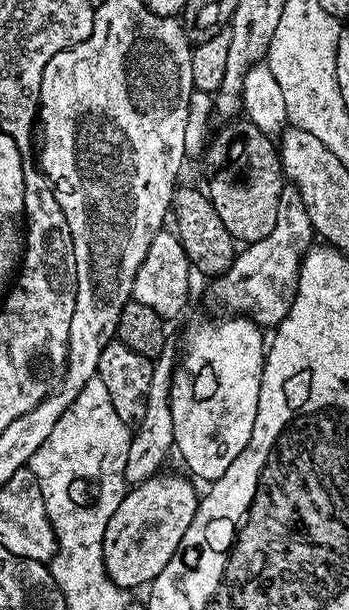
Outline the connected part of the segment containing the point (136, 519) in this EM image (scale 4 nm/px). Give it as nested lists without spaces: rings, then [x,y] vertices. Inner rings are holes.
[[[160,473],[144,483],[134,484],[123,496],[121,505],[117,505],[117,513],[109,517],[105,537],[101,540],[101,554],[107,576],[117,586],[146,588],[157,573],[171,563],[173,553],[177,553],[181,545],[181,537],[185,537],[185,529],[193,522],[201,498],[200,492],[195,492],[196,484],[187,479]]]

